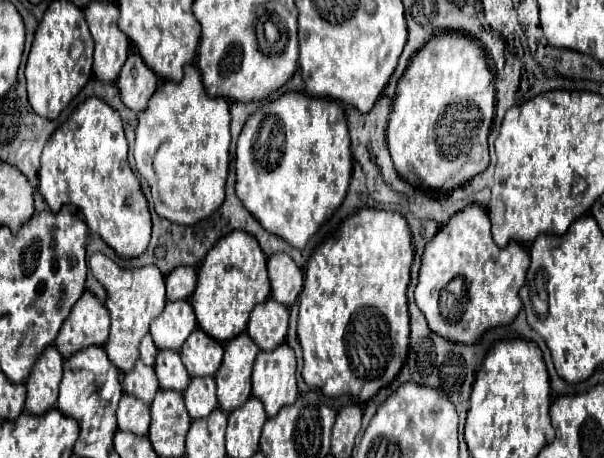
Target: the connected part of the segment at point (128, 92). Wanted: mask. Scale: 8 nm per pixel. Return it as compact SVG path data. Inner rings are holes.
M130 50L128 60L122 66L116 80L122 102L130 110L142 112L148 104L148 98L154 94L156 84L158 84L158 76L144 64L144 60L136 50Z

